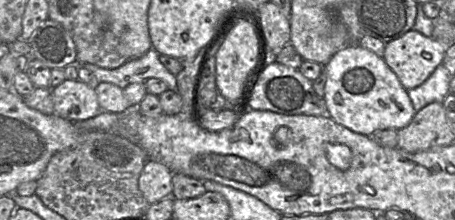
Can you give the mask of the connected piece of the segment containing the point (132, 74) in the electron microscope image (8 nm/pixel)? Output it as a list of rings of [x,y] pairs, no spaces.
[[[149,49],[137,59],[127,60],[116,69],[105,69],[94,64],[79,64],[91,71],[100,82],[117,85],[121,89],[138,82],[145,82],[149,78],[158,78],[167,83],[170,90],[177,91],[176,75],[173,75],[159,60],[160,54]]]

